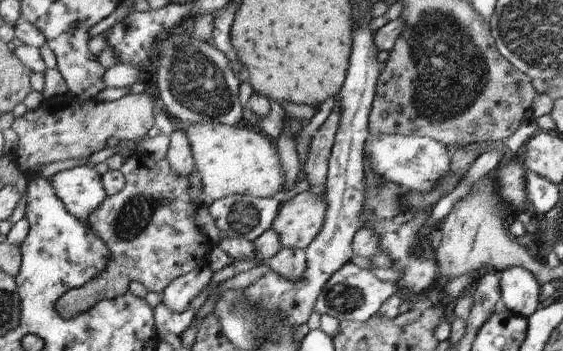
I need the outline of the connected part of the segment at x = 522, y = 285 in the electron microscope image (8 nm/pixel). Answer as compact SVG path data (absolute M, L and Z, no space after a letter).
M514 266L501 271L501 307L529 318L538 311L539 285L535 274Z

